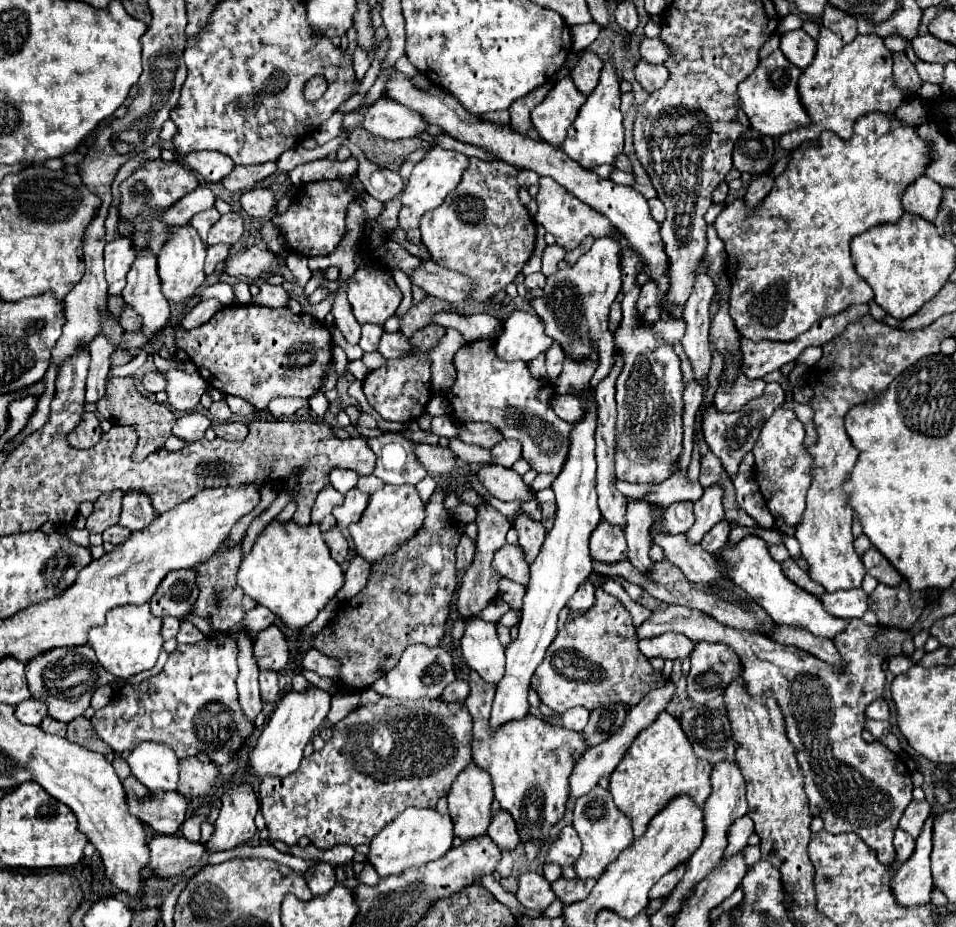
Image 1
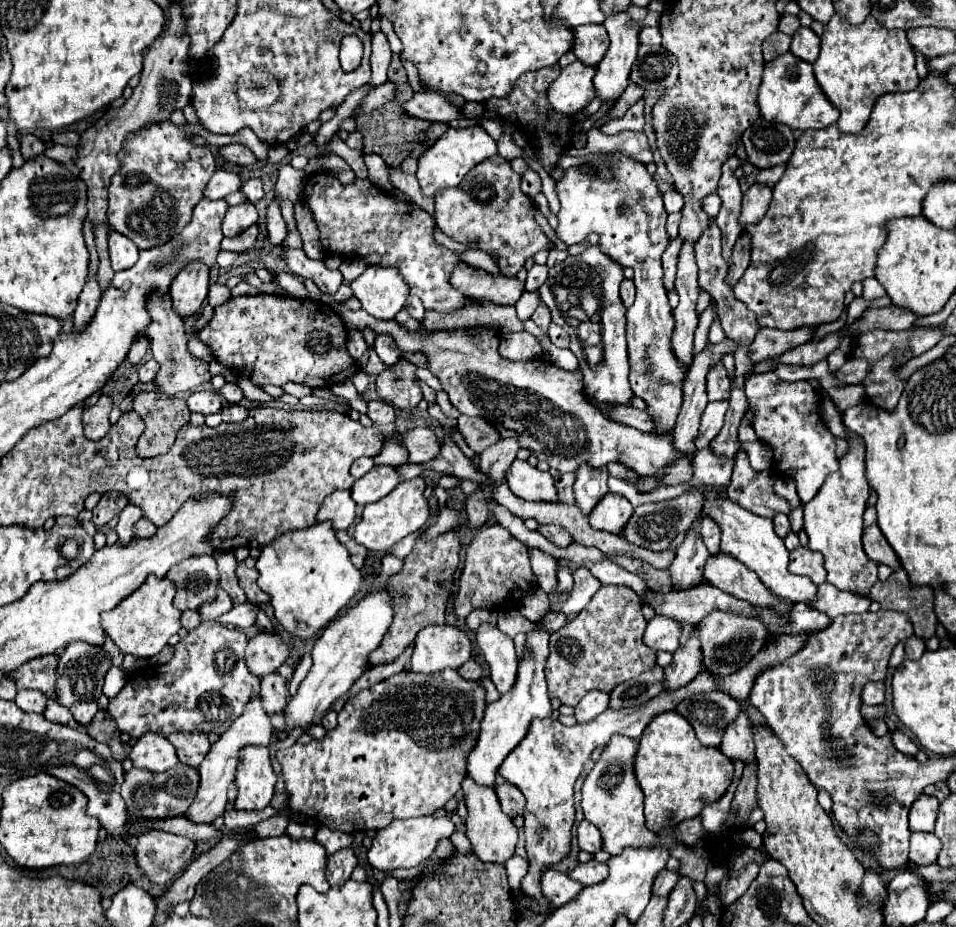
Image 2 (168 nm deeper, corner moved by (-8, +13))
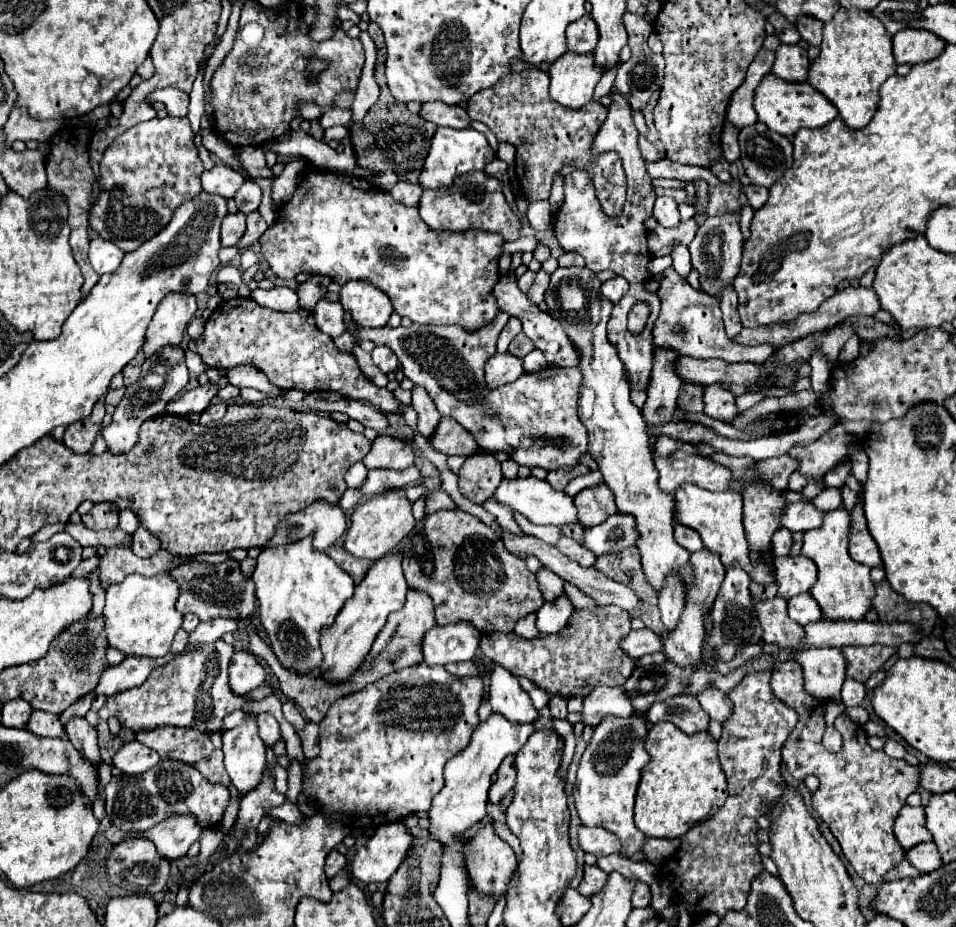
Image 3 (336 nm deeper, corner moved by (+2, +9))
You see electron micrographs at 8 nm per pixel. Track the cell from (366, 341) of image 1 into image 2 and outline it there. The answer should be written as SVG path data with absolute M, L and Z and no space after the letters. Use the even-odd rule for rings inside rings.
M379 333L377 337L375 337L375 351L377 351L377 355L379 355L379 359L389 367L389 365L393 365L393 361L399 361L401 359L401 351L397 349L397 343L393 341L393 337L391 335L387 335L387 333Z

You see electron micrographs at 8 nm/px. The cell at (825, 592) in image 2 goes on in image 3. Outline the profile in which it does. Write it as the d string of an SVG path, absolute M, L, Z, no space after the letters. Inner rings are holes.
M809 593L795 595L787 601L789 617L797 621L799 625L807 625L813 621L819 621L819 605L815 605L815 599Z

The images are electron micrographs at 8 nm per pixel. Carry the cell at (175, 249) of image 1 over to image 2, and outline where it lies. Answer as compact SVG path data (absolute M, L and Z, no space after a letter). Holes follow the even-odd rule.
M189 261L171 281L169 293L173 307L181 317L195 315L209 291L209 265L203 261Z

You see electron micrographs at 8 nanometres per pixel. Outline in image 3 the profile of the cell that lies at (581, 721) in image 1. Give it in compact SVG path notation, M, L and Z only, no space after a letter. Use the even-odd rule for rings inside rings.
M599 687L593 689L585 703L583 703L583 723L585 725L599 725L603 717L631 717L635 713L629 697L625 695L623 687Z

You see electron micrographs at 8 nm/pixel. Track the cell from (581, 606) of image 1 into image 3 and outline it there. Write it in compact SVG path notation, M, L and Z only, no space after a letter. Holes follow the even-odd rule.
M567 595L559 597L559 601L551 601L551 603L545 603L539 611L537 611L537 629L539 633L545 633L545 635L551 635L551 633L559 633L569 617L573 613L573 603L567 599Z

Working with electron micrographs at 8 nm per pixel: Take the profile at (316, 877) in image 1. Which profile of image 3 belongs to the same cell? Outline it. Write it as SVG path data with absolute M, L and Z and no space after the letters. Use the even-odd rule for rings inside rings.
M331 851L331 853L327 855L327 861L325 861L325 873L327 873L327 877L333 877L333 875L337 875L339 871L343 871L345 865L347 865L345 855L341 855L339 851Z

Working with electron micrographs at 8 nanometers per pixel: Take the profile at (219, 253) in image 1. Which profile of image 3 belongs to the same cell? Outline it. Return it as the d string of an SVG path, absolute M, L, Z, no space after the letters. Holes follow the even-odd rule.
M253 211L247 215L247 231L243 235L243 239L239 241L239 249L247 249L251 243L255 243L267 229L267 223L263 221L263 217L259 215L259 211Z

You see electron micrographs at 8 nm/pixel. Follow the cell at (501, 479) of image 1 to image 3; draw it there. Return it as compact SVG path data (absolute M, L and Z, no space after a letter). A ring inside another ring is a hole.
M525 477L525 479L503 479L499 489L495 491L495 499L503 505L509 505L513 511L519 511L523 517L527 517L535 525L571 525L579 523L577 519L577 509L573 505L573 499L565 495L563 491L553 489L547 481L539 481L535 477Z

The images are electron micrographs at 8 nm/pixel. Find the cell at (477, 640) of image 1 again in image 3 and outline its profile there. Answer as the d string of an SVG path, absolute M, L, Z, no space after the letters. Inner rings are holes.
M495 665L491 673L489 703L495 713L503 715L511 723L537 723L539 711L533 707L531 697L523 691L517 677L507 673L501 665Z

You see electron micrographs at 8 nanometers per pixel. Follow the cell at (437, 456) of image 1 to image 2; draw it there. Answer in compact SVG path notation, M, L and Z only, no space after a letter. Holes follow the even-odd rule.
M427 427L405 433L405 447L409 449L409 463L427 463L441 451L437 435Z

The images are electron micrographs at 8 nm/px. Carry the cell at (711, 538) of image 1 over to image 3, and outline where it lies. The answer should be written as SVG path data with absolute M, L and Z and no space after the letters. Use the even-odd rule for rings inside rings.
M675 525L675 541L679 545L683 545L687 551L695 553L695 551L701 551L703 549L703 543L701 543L701 537L693 531L693 529L687 529L685 525Z

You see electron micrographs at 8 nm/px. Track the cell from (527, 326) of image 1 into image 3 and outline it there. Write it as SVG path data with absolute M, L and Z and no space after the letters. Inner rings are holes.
M495 353L493 359L489 359L487 367L485 367L485 383L487 383L487 387L497 389L501 385L517 381L523 375L521 363L523 363L521 359L509 355L509 353L505 353L505 355Z

